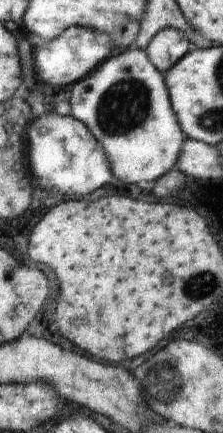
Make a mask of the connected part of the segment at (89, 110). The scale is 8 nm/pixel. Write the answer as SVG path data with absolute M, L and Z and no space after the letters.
M133 46L116 51L98 69L94 69L86 78L76 82L70 88L68 94L70 115L85 123L100 145L104 147L117 181L126 181L142 187L142 183L154 183L168 170L176 167L186 137L181 131L177 114L173 110L164 73L154 67L143 49Z

